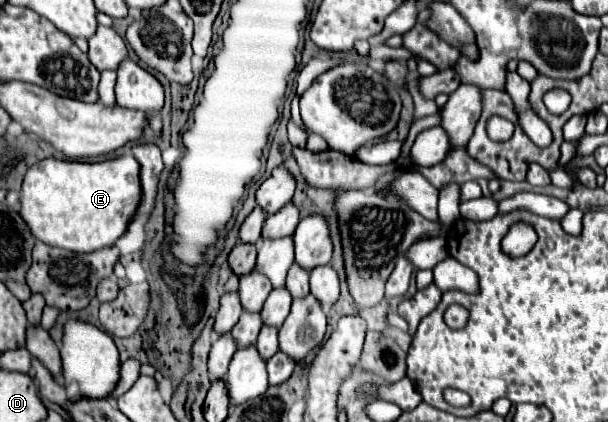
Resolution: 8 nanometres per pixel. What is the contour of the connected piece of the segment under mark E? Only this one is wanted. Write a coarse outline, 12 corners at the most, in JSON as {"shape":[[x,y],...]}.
{"shape":[[134,156],[46,158],[20,216],[40,242],[86,254],[126,234]]}

